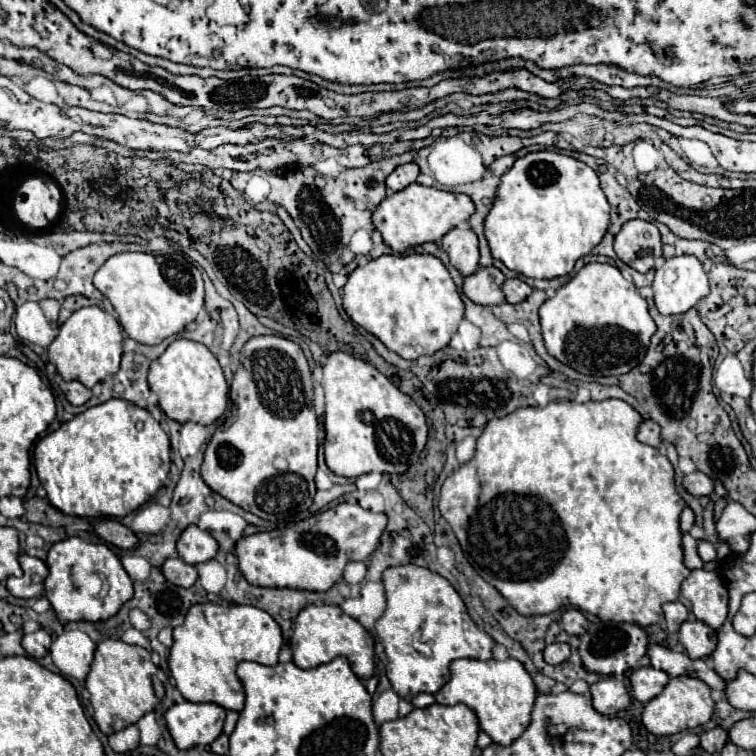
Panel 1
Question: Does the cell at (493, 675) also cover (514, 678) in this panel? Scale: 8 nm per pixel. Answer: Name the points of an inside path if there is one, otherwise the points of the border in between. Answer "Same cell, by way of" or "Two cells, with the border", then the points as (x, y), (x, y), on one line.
Same cell, by way of (504, 678)

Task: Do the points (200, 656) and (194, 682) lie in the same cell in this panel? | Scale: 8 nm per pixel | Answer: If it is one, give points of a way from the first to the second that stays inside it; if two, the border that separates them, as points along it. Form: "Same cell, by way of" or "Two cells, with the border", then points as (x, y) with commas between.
Same cell, by way of (189, 648), (190, 673)

